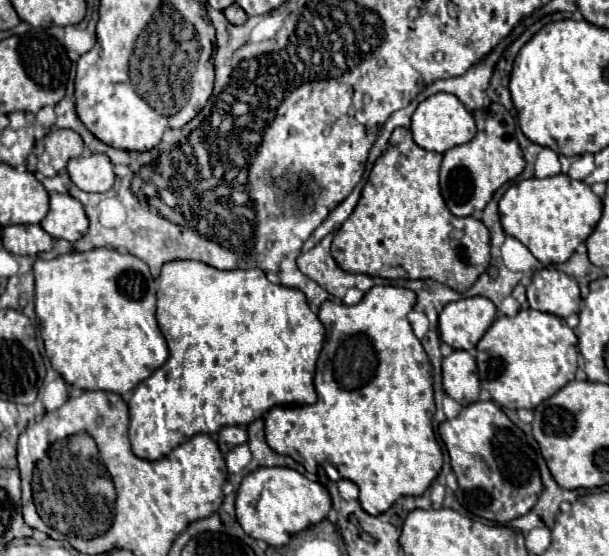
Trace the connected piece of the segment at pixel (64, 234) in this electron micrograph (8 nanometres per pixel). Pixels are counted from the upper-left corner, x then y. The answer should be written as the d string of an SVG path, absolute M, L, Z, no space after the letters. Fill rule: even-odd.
M51 193L49 213L41 221L41 227L53 239L65 239L69 243L75 243L87 233L89 219L77 199L73 199L71 195Z

